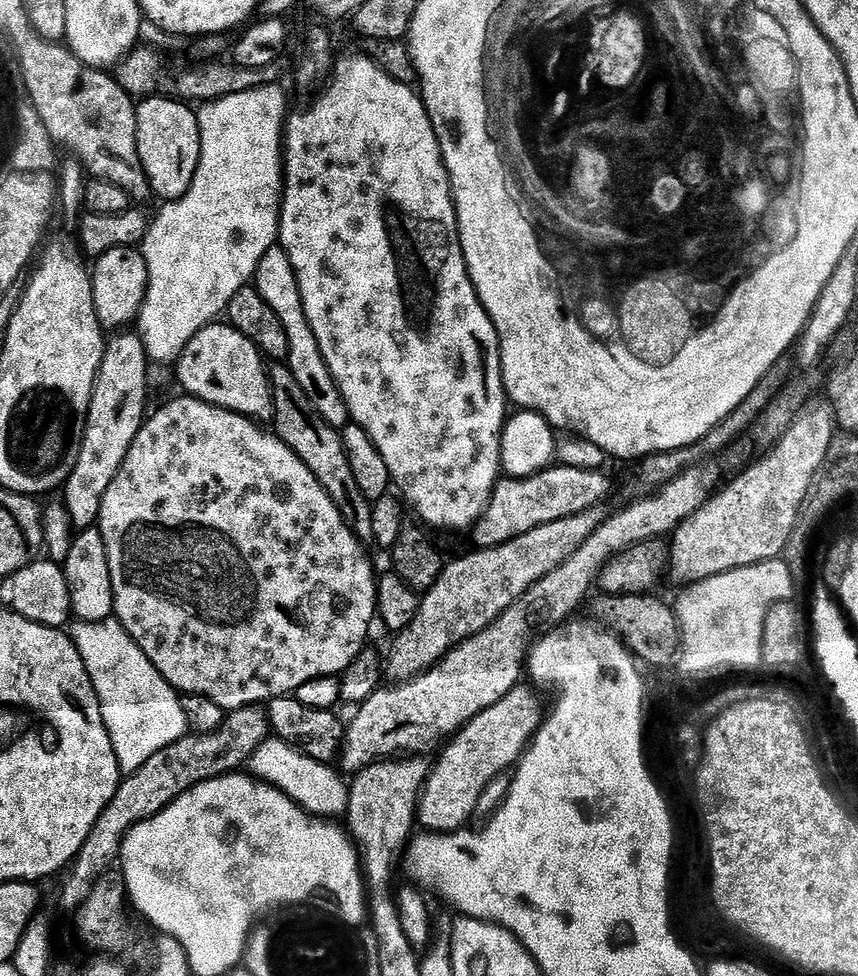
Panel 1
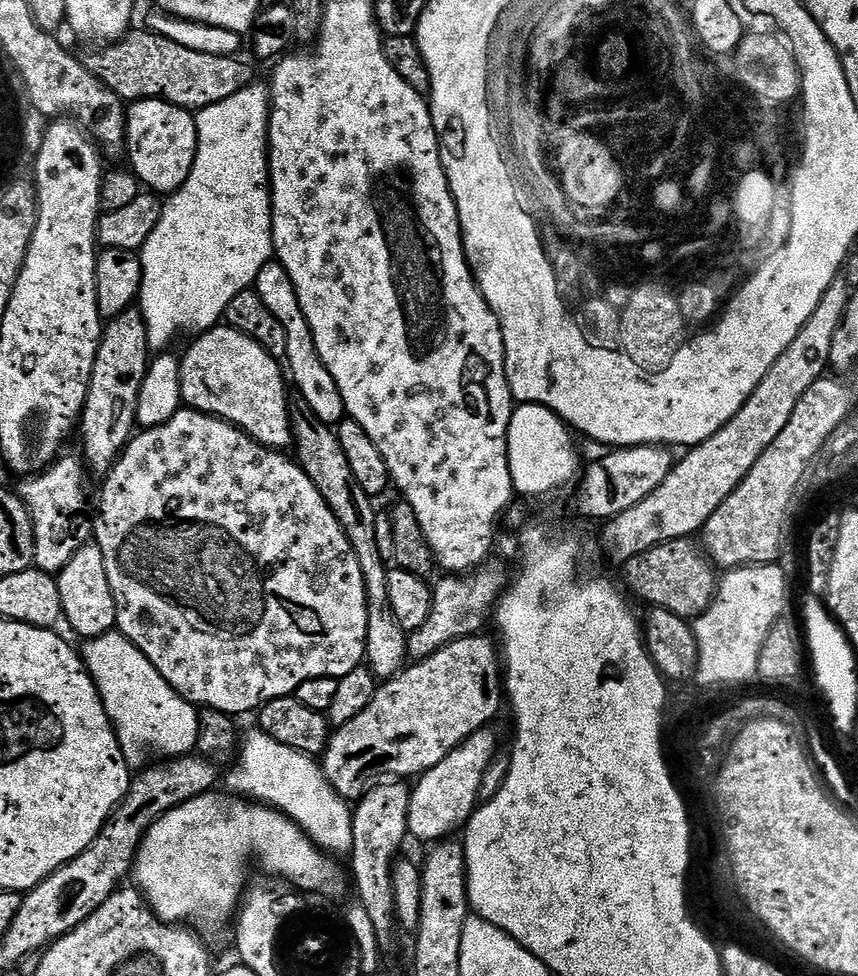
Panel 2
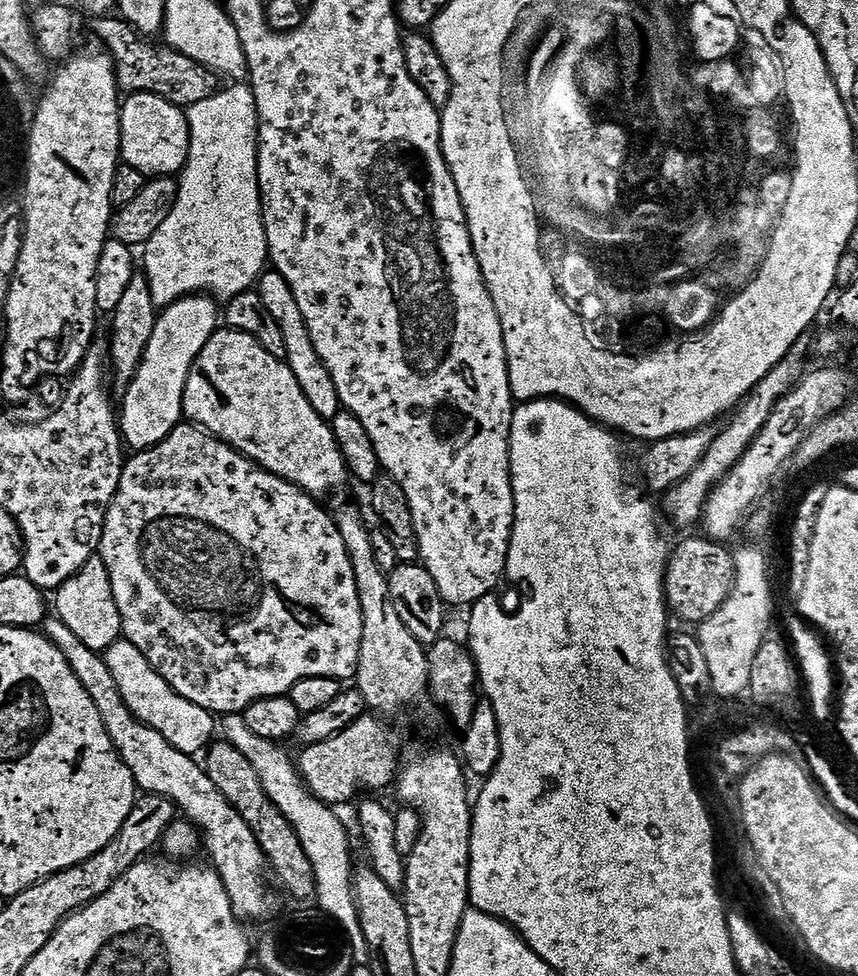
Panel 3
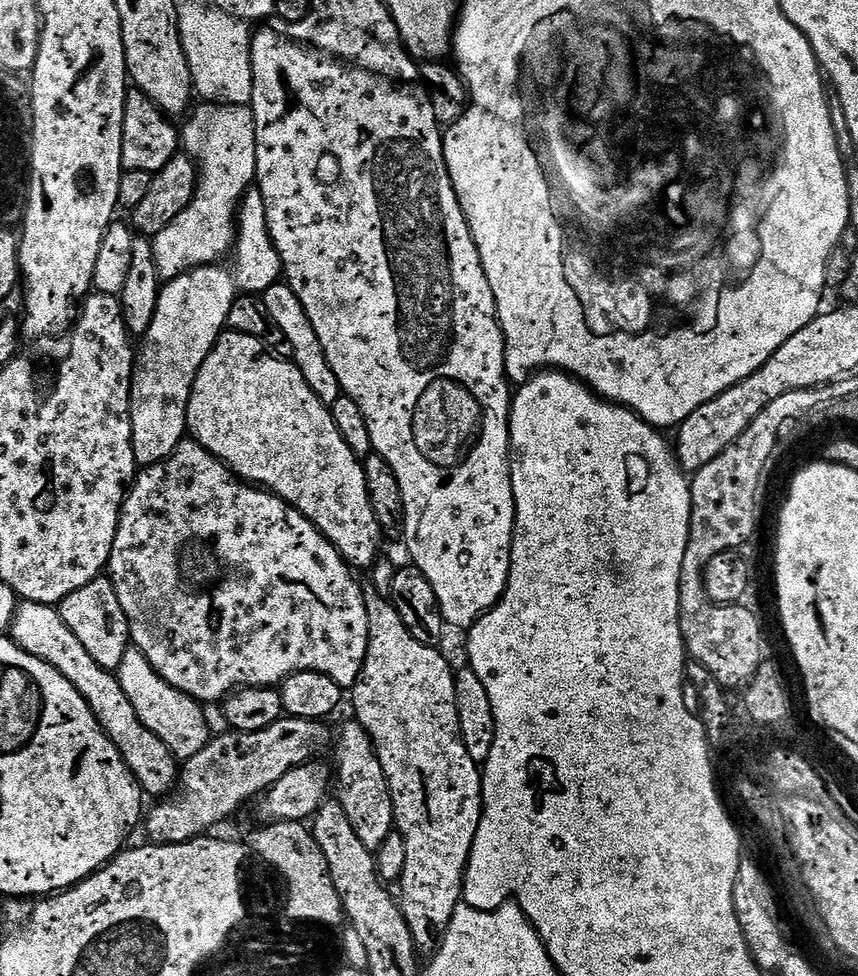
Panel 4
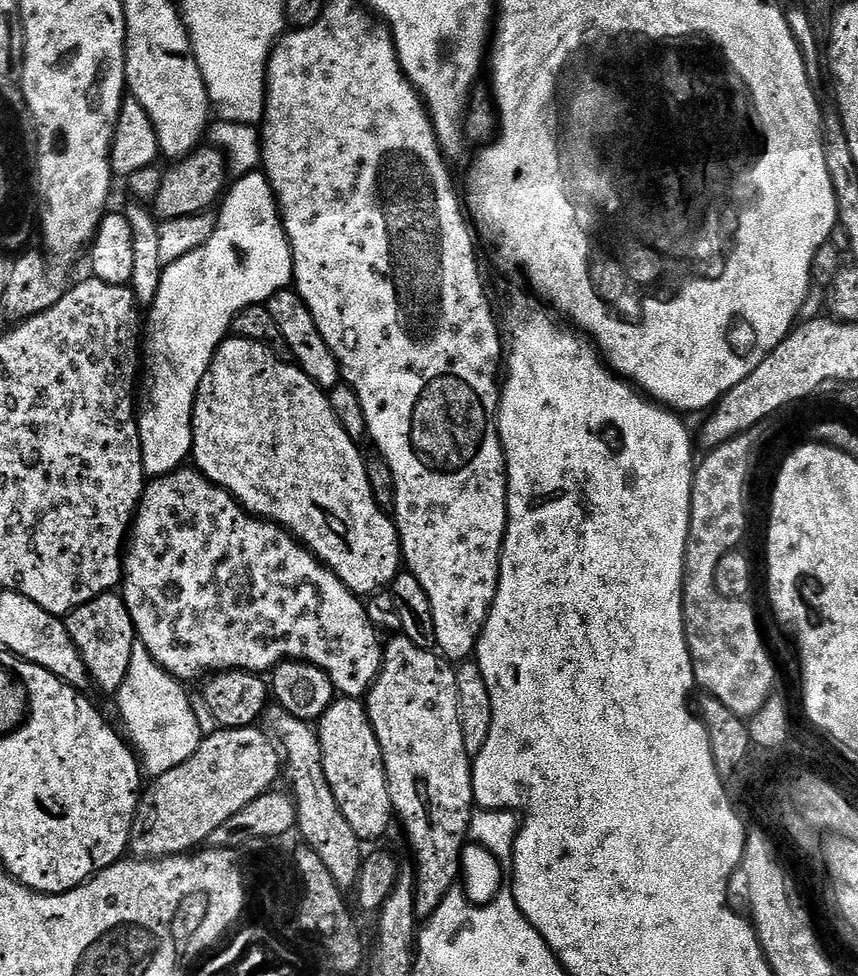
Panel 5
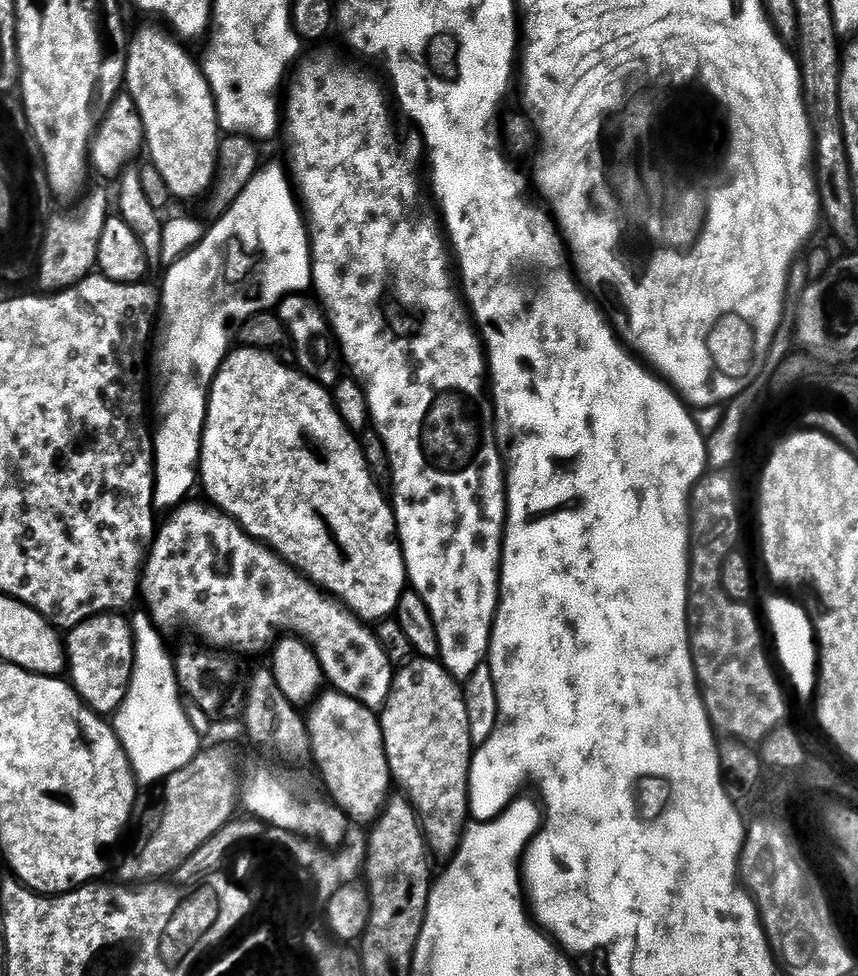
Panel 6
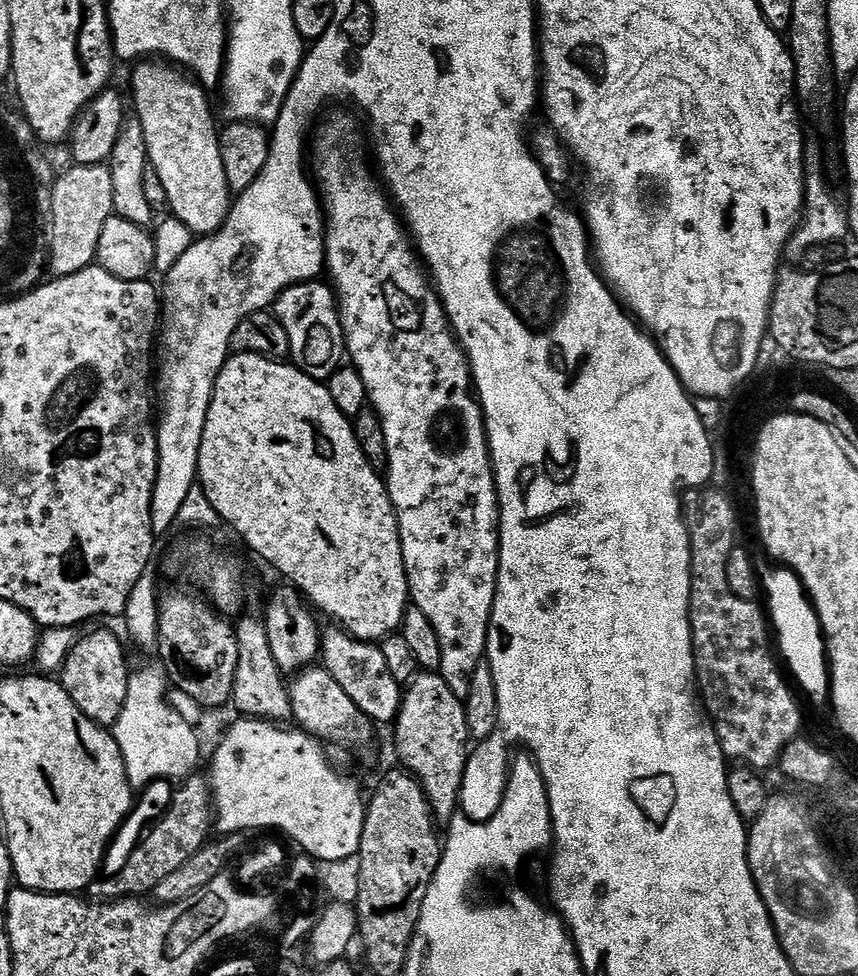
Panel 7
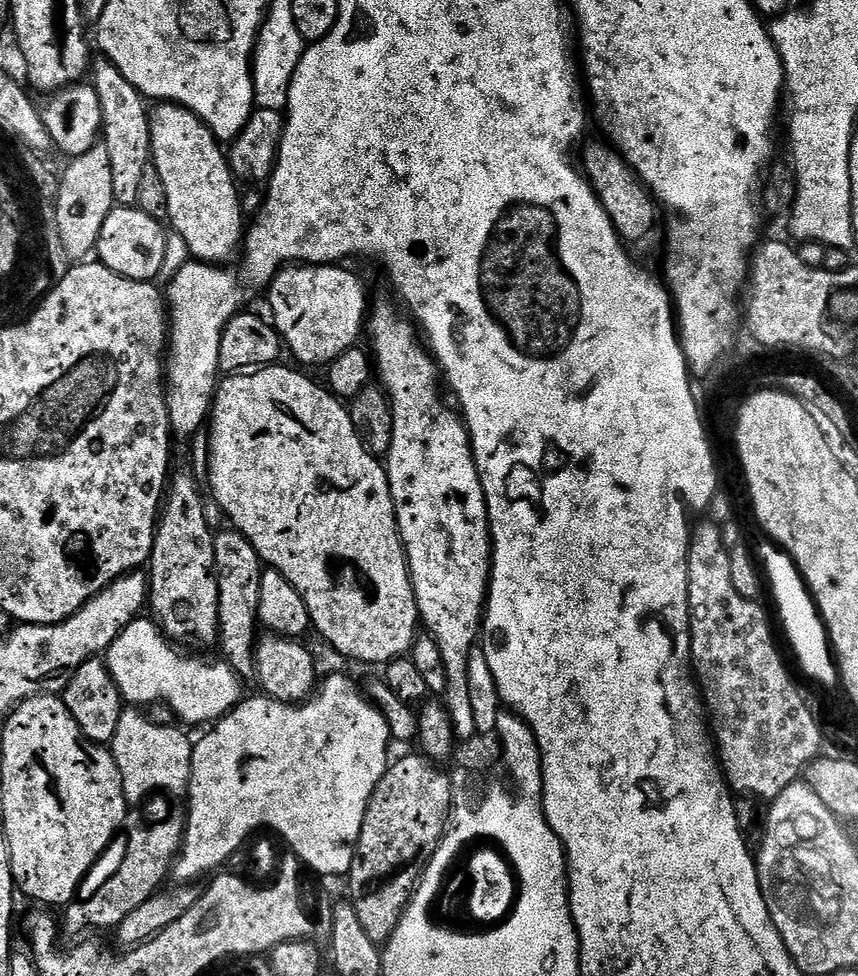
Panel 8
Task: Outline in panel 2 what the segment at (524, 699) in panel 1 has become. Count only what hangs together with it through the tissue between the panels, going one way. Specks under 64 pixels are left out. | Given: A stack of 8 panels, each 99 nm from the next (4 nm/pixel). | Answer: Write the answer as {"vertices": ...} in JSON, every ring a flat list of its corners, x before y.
{"vertices":[[491,727,479,728,466,742,462,742,438,766,423,773,416,786,413,785,408,797,408,830,411,839,432,840,440,842,452,831,463,829,472,817,478,804,478,794,482,786,482,778,490,766,490,762,498,755,496,736]]}

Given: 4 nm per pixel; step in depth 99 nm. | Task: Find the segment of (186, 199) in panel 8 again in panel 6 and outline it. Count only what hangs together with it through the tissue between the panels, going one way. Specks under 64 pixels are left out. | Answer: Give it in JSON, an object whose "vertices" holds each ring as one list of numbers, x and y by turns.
{"vertices":[[140,28,136,36,134,32,126,49,126,91,134,98,138,114,142,114,146,152,152,155,150,163,166,178,166,186,173,197,192,198,202,193,218,172,217,152,222,139,220,119,216,117,216,103,197,57,195,60,175,35,165,32,160,28]]}

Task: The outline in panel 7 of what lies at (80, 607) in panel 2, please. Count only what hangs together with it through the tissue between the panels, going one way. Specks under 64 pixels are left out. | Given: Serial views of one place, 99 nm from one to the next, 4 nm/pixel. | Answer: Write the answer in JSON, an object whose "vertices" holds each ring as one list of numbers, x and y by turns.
{"vertices":[[100,628,89,636,83,635,77,639,58,679,64,685,66,694,74,698,74,706,78,706,86,718,111,729,118,722,118,714,122,714,122,706,126,706,126,690,130,679,128,652,114,633]]}

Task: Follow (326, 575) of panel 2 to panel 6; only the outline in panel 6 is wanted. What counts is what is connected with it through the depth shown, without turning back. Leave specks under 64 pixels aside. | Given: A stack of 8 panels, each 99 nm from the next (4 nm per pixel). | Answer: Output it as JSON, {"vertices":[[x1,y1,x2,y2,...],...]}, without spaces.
{"vertices":[[183,502,176,505,167,513,168,521,164,525,155,529,154,535,150,541,150,547,146,552,146,559,142,565,140,573,140,586,138,589,139,599,144,599,143,607,146,609,148,616,152,619,152,625,161,634,167,632,189,632,192,636,197,636,201,640,201,645,207,646,212,650,228,650,224,648,233,648,236,652,264,652,267,653,281,638,292,637,297,640,303,640,305,644,311,648,312,653,318,658,318,662,324,671,324,679,335,691,346,694,350,698,354,698,358,702,362,702,366,707,373,710,379,710,384,707,384,702,392,689,392,678,394,675,393,665,389,664,386,654,382,650,382,646,378,642,375,631,365,621,361,620,356,613,345,608,335,596,328,595,318,584,313,584,307,576,303,576,298,569,292,567,291,564,272,551,267,544,263,544,261,540,256,540,245,532,243,526,239,524,232,516,227,516,221,508,217,508,211,502,203,502,204,504,190,504,191,502]]}

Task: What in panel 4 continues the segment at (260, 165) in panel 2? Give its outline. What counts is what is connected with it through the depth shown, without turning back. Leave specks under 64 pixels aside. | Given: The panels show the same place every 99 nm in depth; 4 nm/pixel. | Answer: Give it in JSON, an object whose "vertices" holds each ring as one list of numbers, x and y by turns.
{"vertices":[[204,102,196,113,187,117,188,125,182,128,182,148,195,161,199,176,196,193,188,206,160,234,152,240,152,249,161,281,174,279,193,268,215,265,224,255,233,251,236,243,238,213,244,195,253,187,256,178,256,127,251,107,242,104,214,104]]}

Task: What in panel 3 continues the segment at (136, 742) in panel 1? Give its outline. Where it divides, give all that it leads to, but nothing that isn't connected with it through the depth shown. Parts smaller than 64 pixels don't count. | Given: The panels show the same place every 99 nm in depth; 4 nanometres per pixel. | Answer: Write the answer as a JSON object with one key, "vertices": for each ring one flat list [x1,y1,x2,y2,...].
{"vertices":[[119,639,103,653,104,660,110,666,110,674,114,674,114,682,118,682,118,690,126,706,143,724,149,724,162,738,166,738,178,750,182,750,190,757,196,752,203,753,213,743,212,720,213,713,204,708,194,706,186,698,177,694,171,686,146,662,142,650,134,646,129,640]]}

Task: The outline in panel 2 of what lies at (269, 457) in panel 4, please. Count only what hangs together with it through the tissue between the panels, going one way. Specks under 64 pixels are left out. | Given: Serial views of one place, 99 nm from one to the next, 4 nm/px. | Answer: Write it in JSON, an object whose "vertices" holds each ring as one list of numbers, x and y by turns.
{"vertices":[[217,326,201,331,200,336,188,348,188,353,180,360,180,395,187,407,195,408,197,412,207,412,219,420,227,420,242,429,253,440,273,450,284,450,293,443,292,418,288,392,284,389,286,376,282,371,281,361,276,360,258,342,246,338,238,330,227,326]]}

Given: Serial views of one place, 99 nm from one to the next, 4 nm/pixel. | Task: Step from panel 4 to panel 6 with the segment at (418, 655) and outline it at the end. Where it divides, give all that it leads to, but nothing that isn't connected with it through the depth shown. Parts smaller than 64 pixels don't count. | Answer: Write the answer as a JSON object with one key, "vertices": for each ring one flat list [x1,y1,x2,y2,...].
{"vertices":[[412,658,399,665,398,671,392,678,392,689,384,702,384,707,379,709,380,725,384,735,384,745,386,746,386,758,390,762,392,779,395,787,399,789,405,800,412,805,412,810,420,822,420,831,424,838,424,843,428,845,429,853,436,856,440,862,447,862,455,856,460,849,460,840,464,836,464,829,470,820,470,809,468,806,468,783,470,782,470,770,472,769,472,753,474,745,470,738,470,717,466,715,466,702,464,701,464,689,458,683,455,676,451,676,446,671,443,664,436,658]]}

